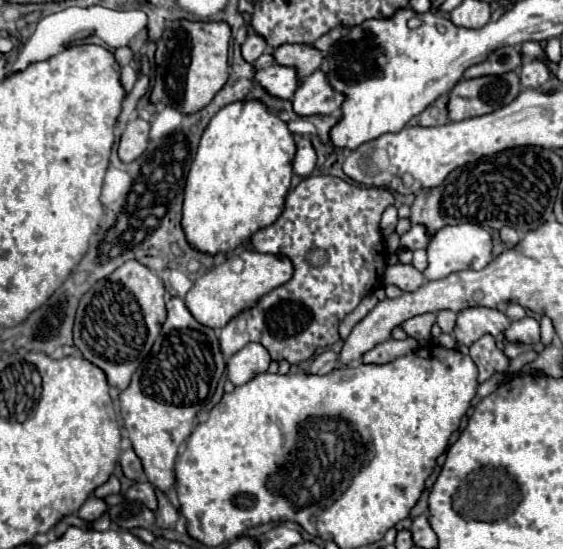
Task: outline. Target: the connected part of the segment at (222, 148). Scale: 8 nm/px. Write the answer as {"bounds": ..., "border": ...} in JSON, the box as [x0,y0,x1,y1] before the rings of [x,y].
{"bounds":[182,101,294,255],"border":[[[234,101],[232,105],[220,109],[202,133],[198,153],[186,179],[182,229],[190,245],[210,255],[228,253],[258,229],[272,225],[284,209],[284,199],[290,189],[290,179],[294,175],[294,153],[294,135],[290,133],[286,121],[282,121],[278,113],[270,113],[270,109],[262,101]]]}

